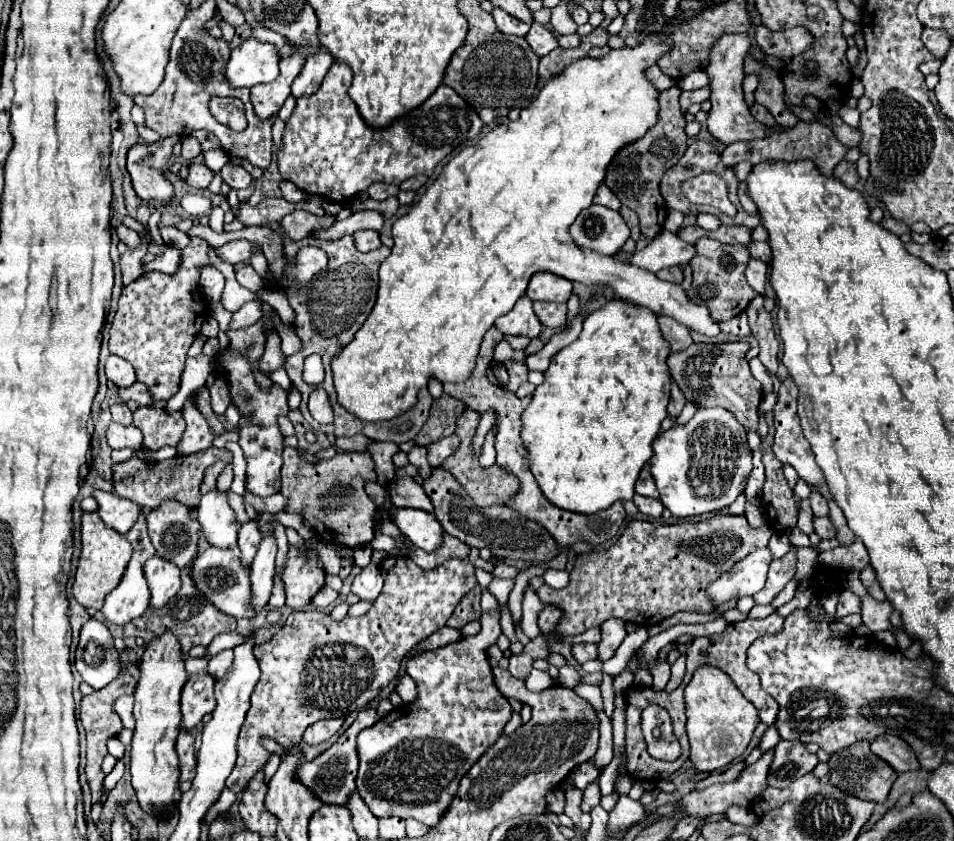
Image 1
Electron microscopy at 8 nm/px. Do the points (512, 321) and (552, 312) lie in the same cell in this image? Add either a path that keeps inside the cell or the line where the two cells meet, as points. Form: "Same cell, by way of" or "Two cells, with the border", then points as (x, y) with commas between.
Two cells, with the border (533, 302), (534, 313), (538, 316), (540, 323), (543, 325), (543, 328)

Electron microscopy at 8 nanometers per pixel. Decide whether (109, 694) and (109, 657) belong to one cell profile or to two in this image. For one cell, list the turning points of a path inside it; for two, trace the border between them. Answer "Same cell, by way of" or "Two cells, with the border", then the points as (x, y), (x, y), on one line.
Two cells, with the border (95, 690), (101, 691), (102, 689), (104, 689), (104, 687), (107, 687), (112, 681), (115, 681), (118, 677), (122, 676), (120, 652)

